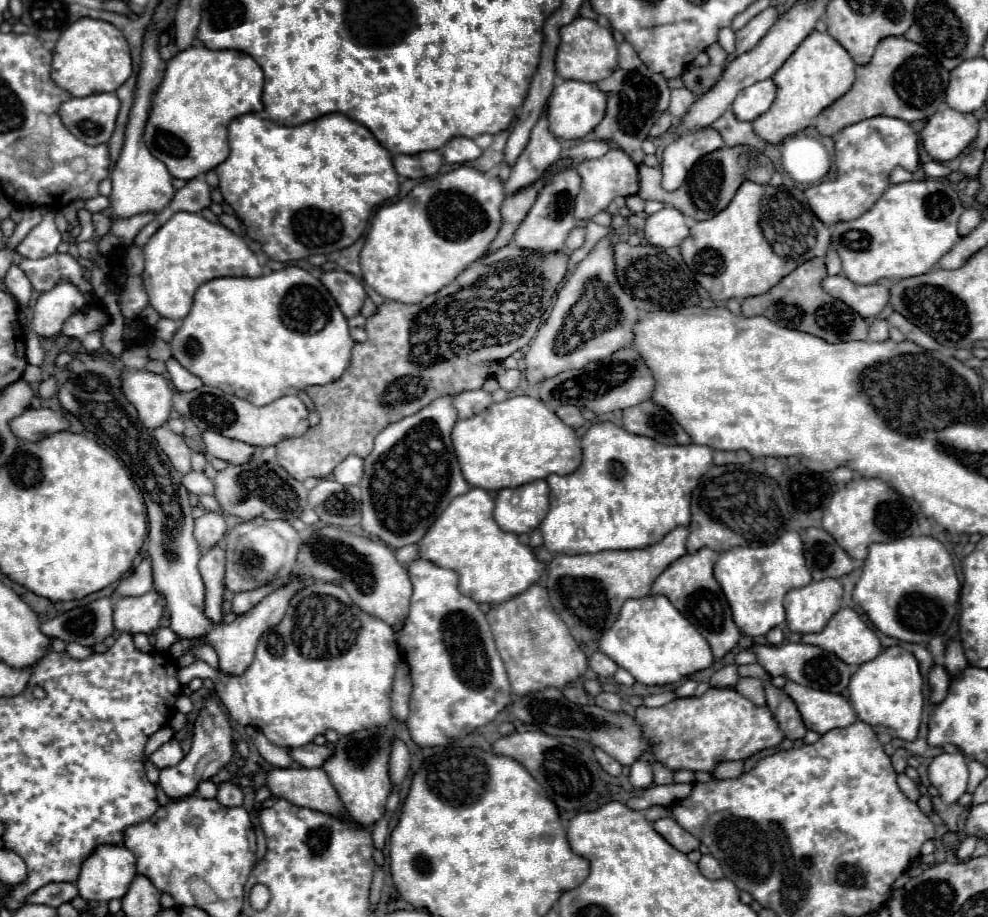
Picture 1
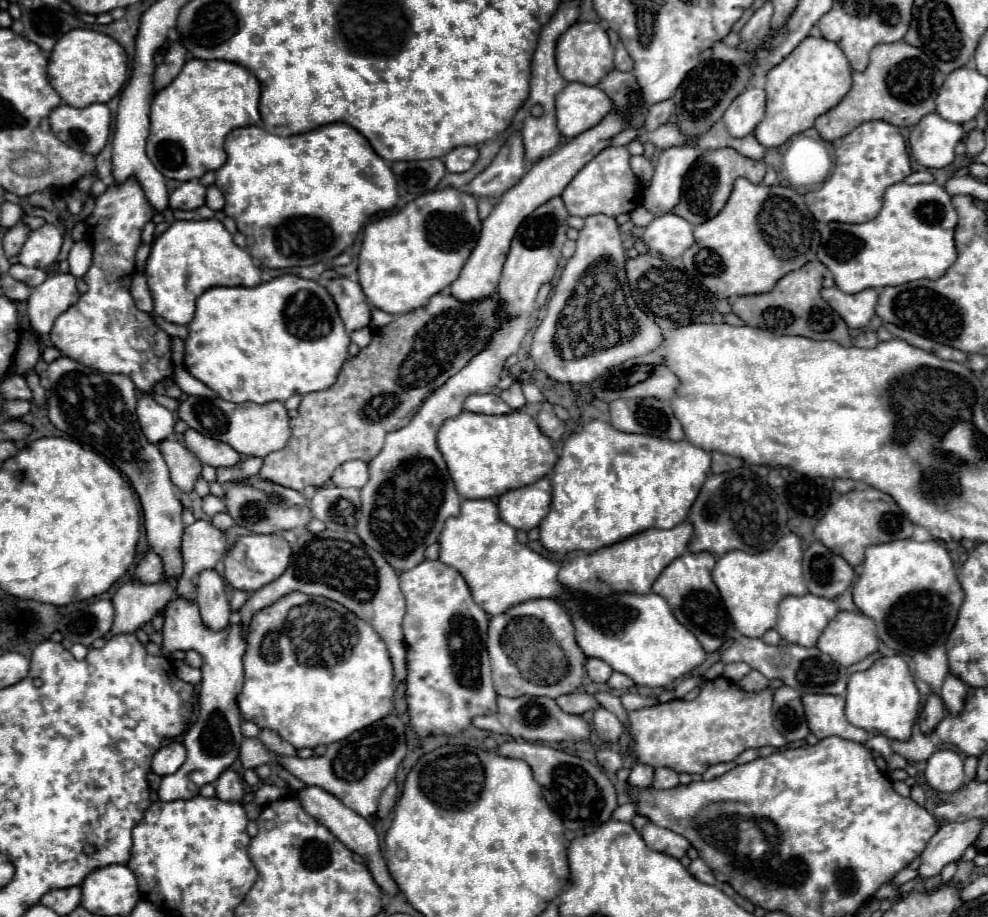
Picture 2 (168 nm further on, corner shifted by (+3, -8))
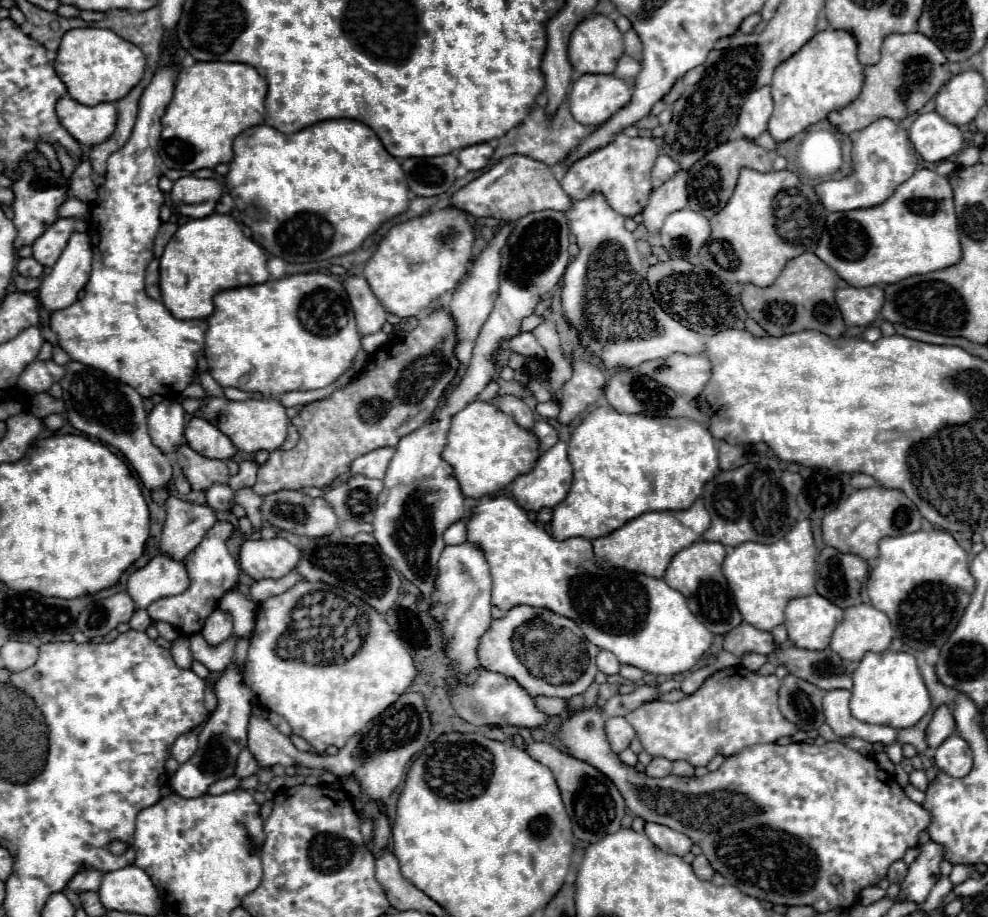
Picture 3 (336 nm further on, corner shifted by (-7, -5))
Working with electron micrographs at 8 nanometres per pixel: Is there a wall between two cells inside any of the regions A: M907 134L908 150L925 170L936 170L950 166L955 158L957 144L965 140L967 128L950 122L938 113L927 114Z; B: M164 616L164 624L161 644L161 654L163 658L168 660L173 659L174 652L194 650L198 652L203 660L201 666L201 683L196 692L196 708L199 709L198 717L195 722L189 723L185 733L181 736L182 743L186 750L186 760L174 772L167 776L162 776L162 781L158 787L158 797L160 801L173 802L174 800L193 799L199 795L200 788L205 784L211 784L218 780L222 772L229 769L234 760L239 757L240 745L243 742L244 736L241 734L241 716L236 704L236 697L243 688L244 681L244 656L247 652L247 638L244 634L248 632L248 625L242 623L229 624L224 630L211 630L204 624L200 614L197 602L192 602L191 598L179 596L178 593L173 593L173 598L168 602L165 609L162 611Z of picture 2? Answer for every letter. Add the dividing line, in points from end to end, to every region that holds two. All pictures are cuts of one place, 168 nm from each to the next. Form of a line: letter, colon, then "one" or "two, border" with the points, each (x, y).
A: one
B: one

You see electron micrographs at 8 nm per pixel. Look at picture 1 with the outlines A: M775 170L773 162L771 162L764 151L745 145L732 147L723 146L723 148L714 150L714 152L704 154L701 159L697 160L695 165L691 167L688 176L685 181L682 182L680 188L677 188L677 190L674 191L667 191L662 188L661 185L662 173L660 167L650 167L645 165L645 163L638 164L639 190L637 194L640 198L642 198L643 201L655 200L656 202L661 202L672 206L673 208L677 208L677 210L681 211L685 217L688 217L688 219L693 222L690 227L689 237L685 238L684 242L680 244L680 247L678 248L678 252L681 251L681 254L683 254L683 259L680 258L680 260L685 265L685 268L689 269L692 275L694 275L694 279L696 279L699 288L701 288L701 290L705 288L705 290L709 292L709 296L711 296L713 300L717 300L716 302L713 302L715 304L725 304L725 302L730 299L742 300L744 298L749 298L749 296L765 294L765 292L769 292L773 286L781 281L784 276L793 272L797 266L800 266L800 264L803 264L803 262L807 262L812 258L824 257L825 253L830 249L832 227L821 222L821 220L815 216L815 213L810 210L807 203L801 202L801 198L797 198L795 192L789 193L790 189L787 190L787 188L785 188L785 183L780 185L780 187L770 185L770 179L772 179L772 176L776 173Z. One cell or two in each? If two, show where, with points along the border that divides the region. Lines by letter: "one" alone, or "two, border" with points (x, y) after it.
A: two, border (769, 183), (761, 184), (745, 179), (738, 186), (723, 209), (707, 219), (693, 222)

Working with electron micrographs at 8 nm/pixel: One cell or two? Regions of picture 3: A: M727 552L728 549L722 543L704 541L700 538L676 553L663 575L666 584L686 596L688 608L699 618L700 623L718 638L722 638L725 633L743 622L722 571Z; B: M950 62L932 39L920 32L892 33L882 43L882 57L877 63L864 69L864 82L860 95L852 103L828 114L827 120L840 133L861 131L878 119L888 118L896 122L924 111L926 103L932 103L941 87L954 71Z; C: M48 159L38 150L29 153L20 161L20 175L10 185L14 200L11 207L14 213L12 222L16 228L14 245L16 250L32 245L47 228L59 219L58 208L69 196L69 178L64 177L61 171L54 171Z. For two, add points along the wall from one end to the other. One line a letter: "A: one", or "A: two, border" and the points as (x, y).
A: one
B: one
C: one

